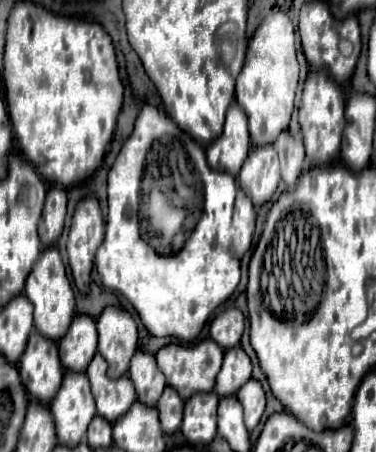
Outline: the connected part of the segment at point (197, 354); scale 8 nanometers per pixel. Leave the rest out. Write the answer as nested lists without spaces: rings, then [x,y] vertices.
[[[205,339],[197,345],[177,345],[177,343],[169,343],[165,347],[161,347],[155,353],[157,365],[161,367],[161,371],[167,377],[167,383],[171,387],[175,387],[175,391],[179,391],[179,397],[189,399],[193,393],[199,391],[213,391],[215,381],[219,369],[223,363],[223,349],[219,349],[219,345],[215,345],[215,341]]]

